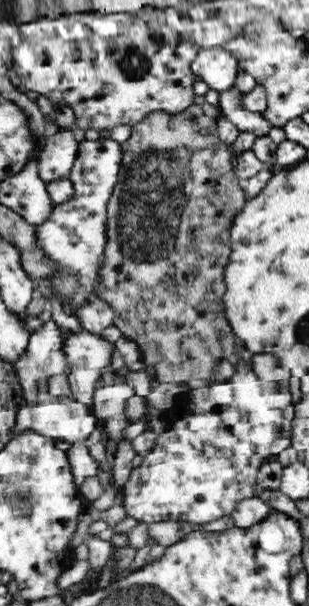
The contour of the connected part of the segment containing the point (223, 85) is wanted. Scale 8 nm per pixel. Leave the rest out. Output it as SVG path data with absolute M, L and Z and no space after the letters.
M223 48L199 49L192 63L192 71L213 90L227 92L234 88L239 72L238 60Z

